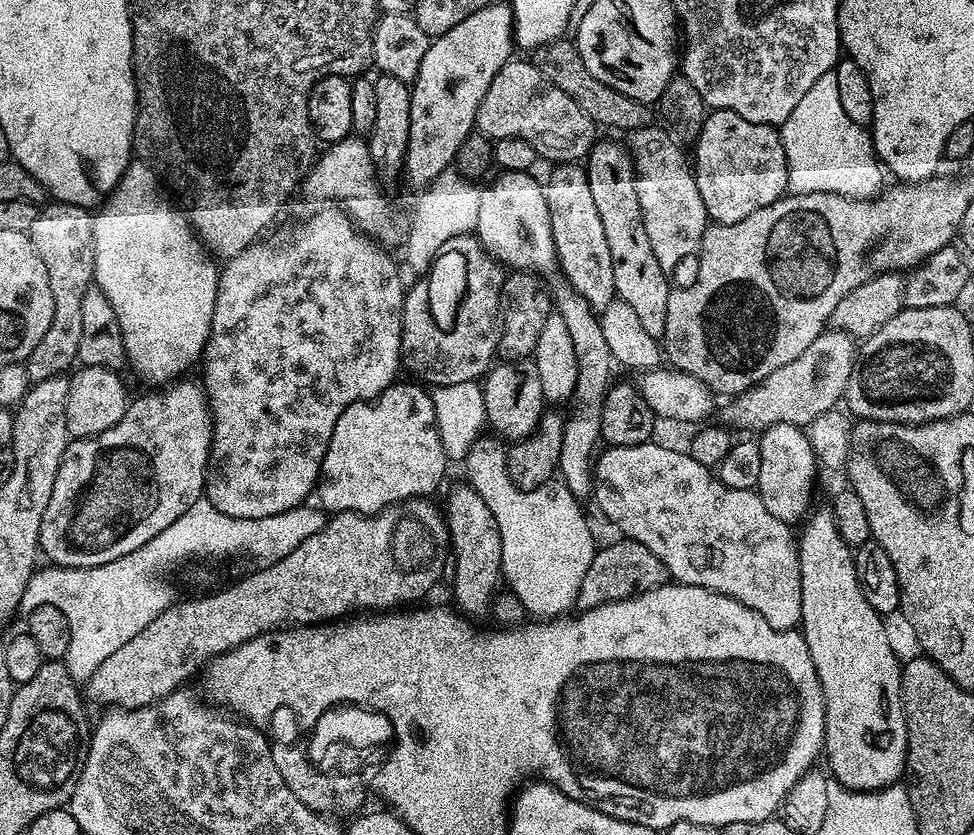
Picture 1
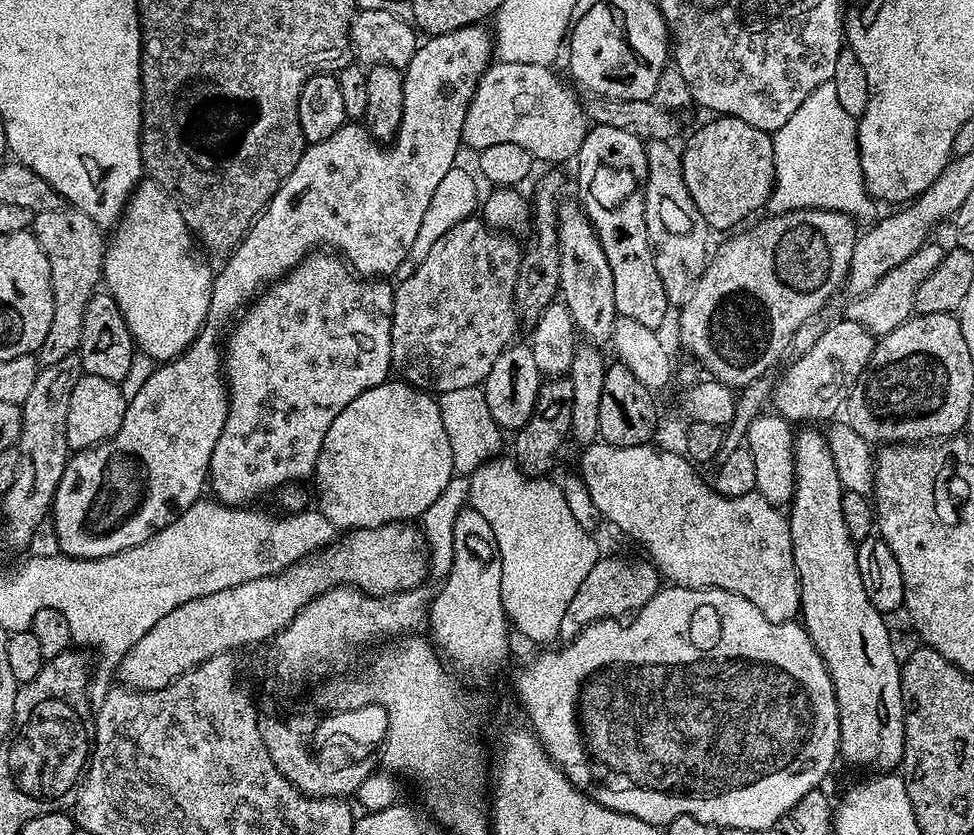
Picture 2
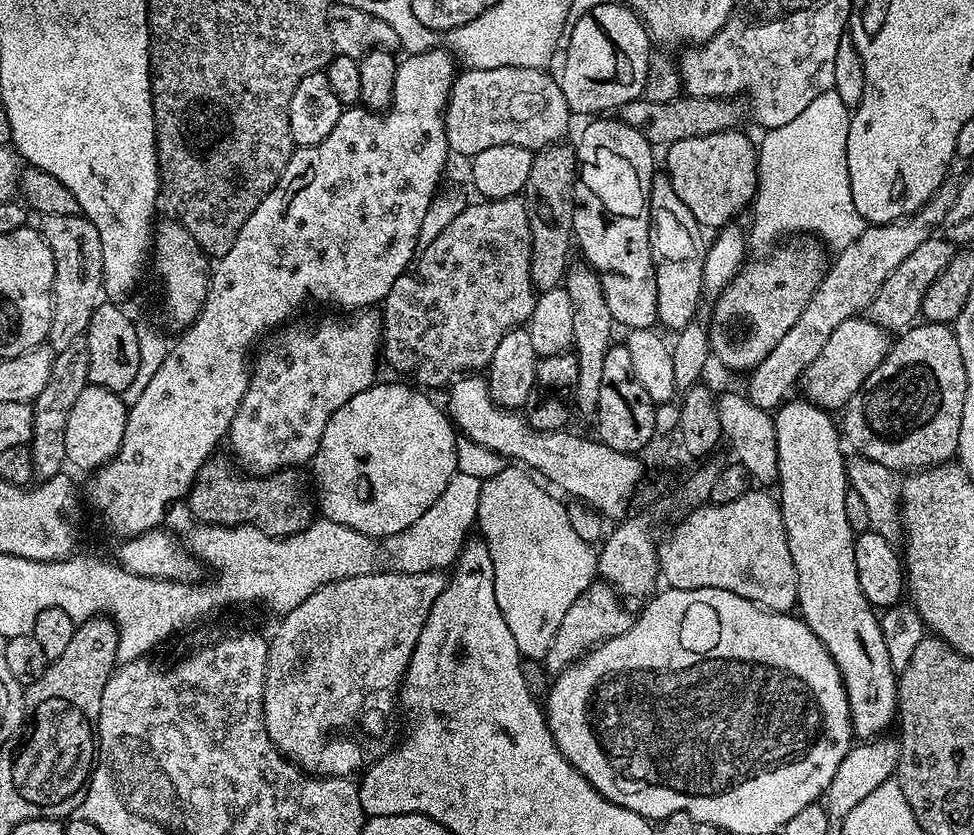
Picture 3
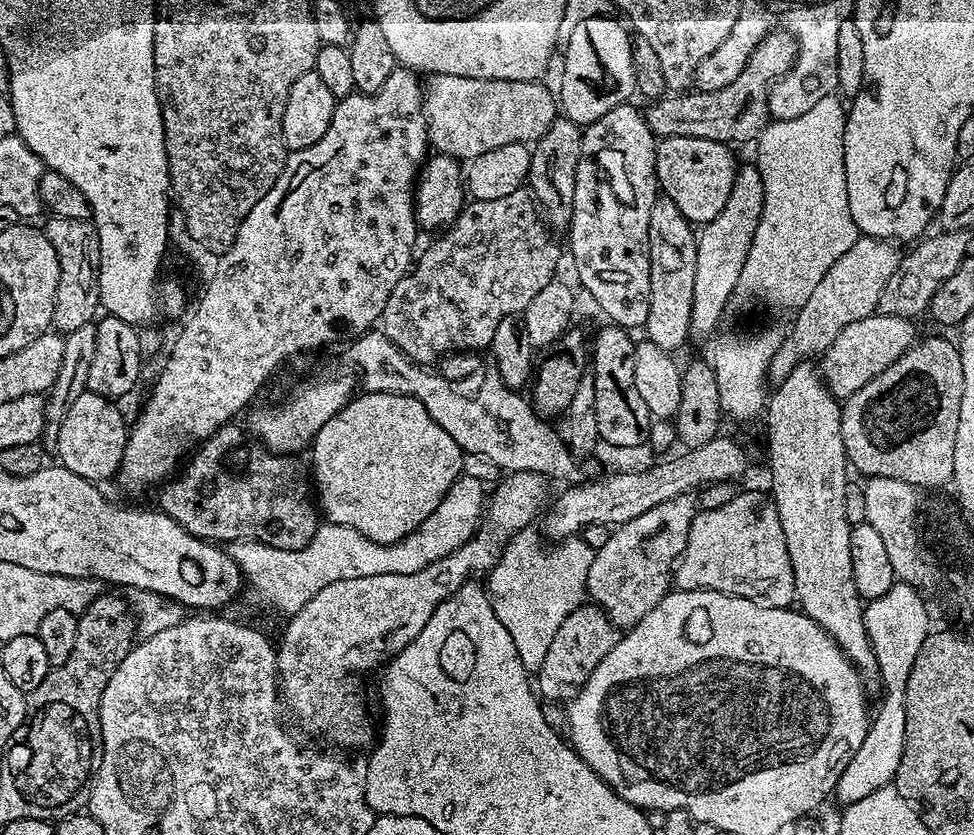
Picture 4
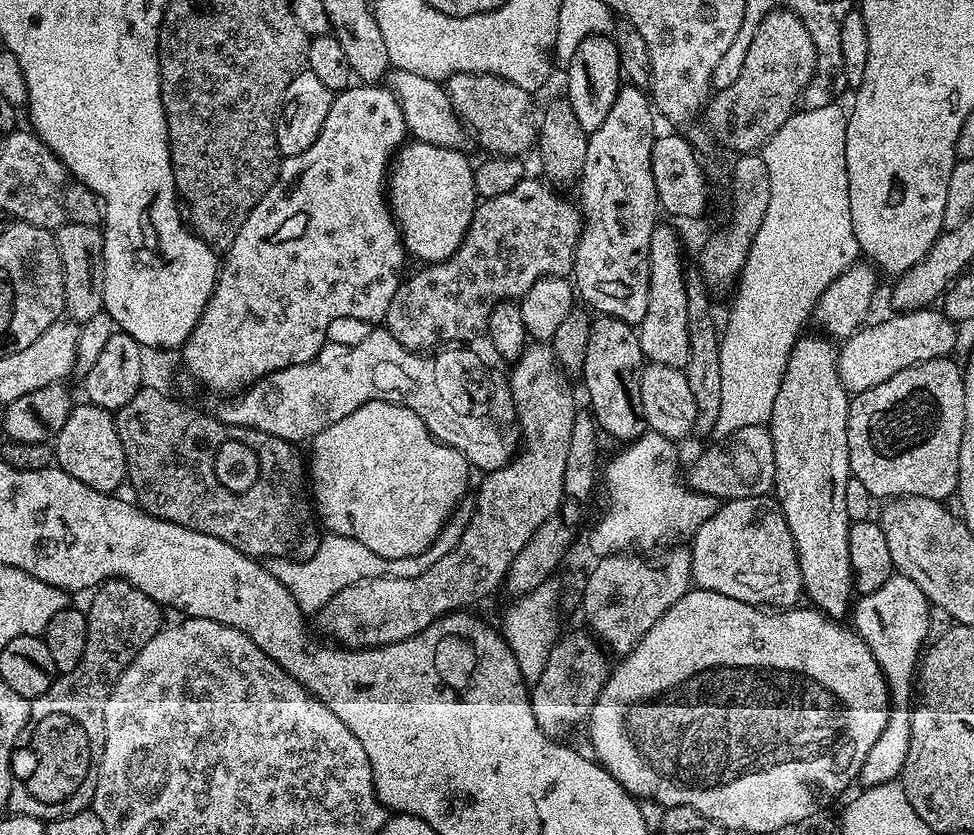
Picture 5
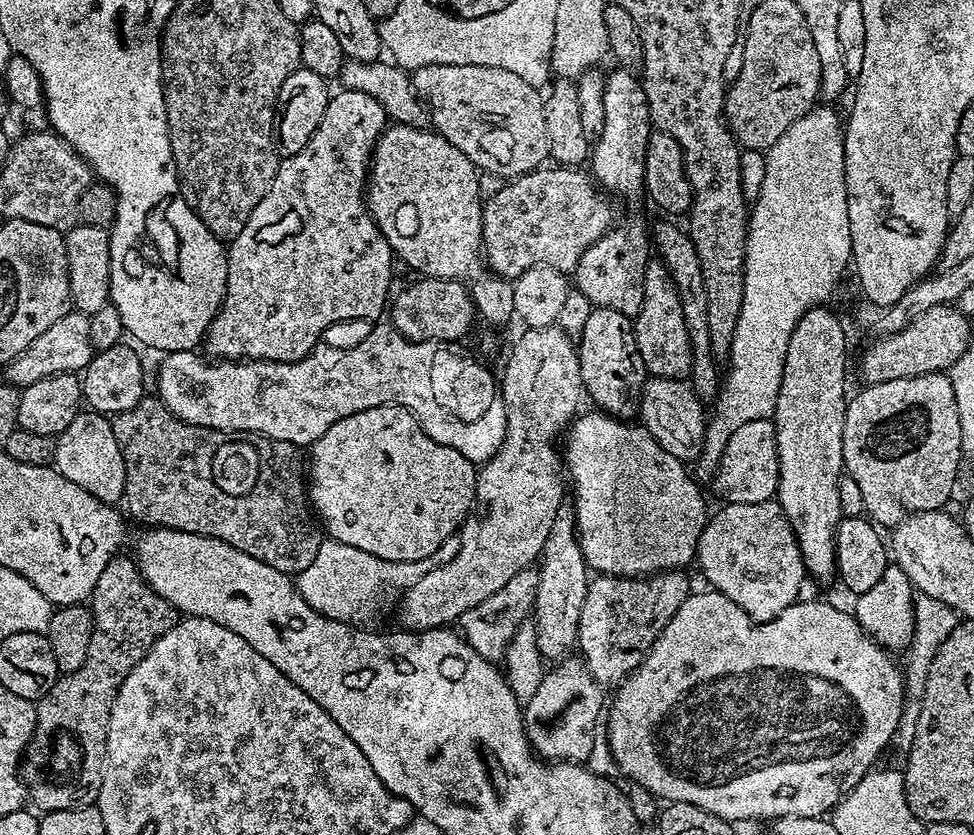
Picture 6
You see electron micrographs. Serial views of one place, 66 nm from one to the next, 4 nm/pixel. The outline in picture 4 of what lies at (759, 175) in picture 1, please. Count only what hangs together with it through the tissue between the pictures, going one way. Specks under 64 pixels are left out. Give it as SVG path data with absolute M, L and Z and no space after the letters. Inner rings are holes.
M665 136L656 146L656 182L659 191L682 210L688 223L703 226L710 223L732 193L738 175L738 159L729 145L710 142L706 138Z

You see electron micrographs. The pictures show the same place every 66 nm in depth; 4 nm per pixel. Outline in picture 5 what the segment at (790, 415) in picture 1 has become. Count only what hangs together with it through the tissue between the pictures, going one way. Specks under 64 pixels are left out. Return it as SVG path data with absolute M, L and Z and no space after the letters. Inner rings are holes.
M935 307L918 308L914 312L892 314L889 320L877 324L865 323L839 345L836 365L840 382L849 393L865 392L886 378L894 378L898 370L933 360L939 356L951 357L956 344L957 325Z

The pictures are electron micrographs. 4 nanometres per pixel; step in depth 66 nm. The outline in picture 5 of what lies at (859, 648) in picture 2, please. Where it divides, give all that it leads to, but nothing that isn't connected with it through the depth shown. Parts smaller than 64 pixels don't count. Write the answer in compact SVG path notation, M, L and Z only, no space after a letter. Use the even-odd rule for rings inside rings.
M801 335L792 348L792 355L788 358L786 374L782 386L778 390L778 398L774 398L774 414L770 421L770 431L774 442L774 496L780 505L782 514L786 518L786 526L790 526L790 534L794 538L794 546L798 554L800 563L800 577L804 583L802 589L805 597L809 596L811 607L821 611L825 616L833 618L844 618L849 615L850 605L854 600L854 585L852 583L852 567L850 566L850 548L848 546L848 530L850 521L846 514L846 482L850 479L848 471L848 405L850 403L850 393L840 382L838 366L836 365L837 345L827 335L818 336Z

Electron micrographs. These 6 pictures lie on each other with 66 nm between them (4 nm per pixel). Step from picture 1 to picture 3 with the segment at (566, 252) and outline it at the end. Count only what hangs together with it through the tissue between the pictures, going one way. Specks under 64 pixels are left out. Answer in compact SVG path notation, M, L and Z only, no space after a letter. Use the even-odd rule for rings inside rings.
M595 274L588 276L567 275L564 280L564 287L570 294L572 308L574 309L573 345L574 354L578 357L579 374L575 386L574 400L575 411L581 418L593 421L597 412L599 387L602 384L602 371L605 356L611 348L613 338L612 328L614 321L610 314L610 308L606 304L604 288L601 286L600 277Z

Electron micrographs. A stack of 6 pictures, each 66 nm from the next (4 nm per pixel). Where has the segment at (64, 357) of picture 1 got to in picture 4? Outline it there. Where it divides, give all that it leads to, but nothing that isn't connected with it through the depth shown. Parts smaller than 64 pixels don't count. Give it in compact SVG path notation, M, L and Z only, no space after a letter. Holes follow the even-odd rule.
M49 215L47 219L48 225L43 225L42 231L50 246L54 246L54 254L58 254L58 290L51 327L61 334L67 334L80 326L93 323L101 311L98 290L98 266L100 265L98 234L91 220L53 215Z

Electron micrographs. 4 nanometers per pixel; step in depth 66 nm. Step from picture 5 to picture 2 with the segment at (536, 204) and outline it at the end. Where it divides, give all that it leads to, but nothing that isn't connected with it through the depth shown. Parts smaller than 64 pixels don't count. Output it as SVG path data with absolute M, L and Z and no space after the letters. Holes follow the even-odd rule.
M480 218L458 222L458 226L430 246L430 254L418 261L416 269L400 285L395 285L390 326L391 371L405 384L413 384L429 394L483 385L494 362L498 362L498 354L513 343L515 336L512 335L516 332L516 283L522 244L520 248L512 236L507 231L489 227Z

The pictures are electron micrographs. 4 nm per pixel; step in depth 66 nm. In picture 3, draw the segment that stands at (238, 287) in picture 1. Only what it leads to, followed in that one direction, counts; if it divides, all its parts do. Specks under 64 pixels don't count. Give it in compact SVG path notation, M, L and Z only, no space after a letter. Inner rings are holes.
M360 310L353 316L356 317L352 324L320 324L313 332L293 326L281 327L263 341L264 349L255 353L250 364L248 389L226 437L226 444L232 447L231 455L237 461L240 459L251 475L271 476L284 468L307 465L316 457L326 422L330 422L332 415L342 410L354 394L362 394L362 390L377 383L376 356L378 360L382 352L381 313Z

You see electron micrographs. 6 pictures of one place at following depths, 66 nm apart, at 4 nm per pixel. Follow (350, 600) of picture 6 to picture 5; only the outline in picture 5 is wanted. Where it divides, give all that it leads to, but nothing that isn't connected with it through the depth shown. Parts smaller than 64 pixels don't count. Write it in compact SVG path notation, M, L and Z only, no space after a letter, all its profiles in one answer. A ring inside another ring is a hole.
M461 502L456 507L452 517L444 524L444 529L440 531L440 536L433 541L429 548L417 556L387 560L378 554L374 554L374 550L368 549L367 546L362 546L362 542L358 542L354 538L328 534L321 539L318 550L310 559L273 559L270 564L270 570L276 575L278 582L282 582L282 586L286 586L286 590L298 602L301 612L316 614L319 613L324 605L328 604L334 594L338 594L338 590L342 590L354 582L373 580L379 576L417 576L422 574L422 570L434 566L434 562L438 562L438 558L442 558L446 554L450 554L450 550L454 550L454 546L460 541L466 526L470 522L472 509L473 505L471 503Z

